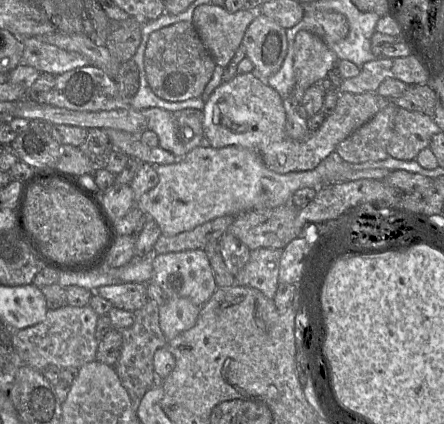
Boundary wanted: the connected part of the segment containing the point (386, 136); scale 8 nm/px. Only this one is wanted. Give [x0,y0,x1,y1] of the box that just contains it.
[336,99,398,163]

